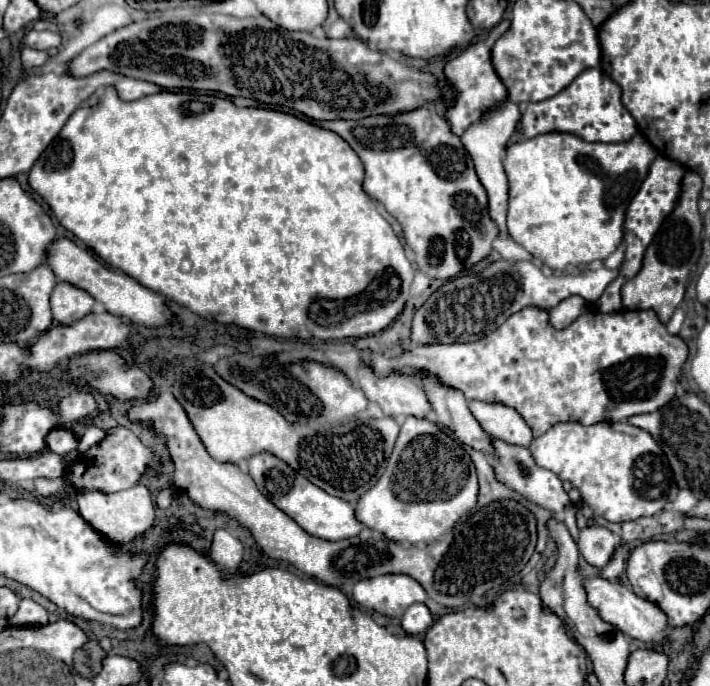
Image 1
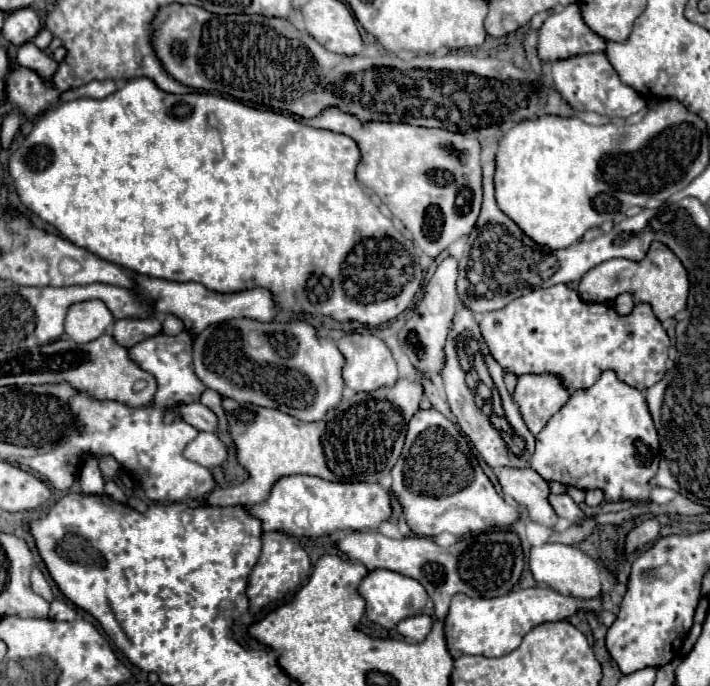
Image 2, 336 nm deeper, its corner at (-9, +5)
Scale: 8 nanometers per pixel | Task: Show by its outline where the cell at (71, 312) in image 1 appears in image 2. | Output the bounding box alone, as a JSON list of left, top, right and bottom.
[66,299,114,343]

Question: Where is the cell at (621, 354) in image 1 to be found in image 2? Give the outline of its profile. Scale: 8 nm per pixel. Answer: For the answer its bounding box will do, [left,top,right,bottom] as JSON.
[480,285,670,391]

